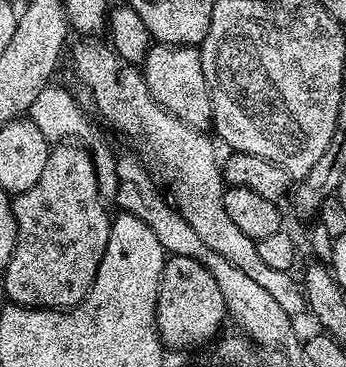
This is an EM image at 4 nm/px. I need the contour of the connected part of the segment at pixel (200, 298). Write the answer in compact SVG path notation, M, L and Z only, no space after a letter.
M173 255L164 262L155 314L155 324L164 348L176 347L179 351L187 351L202 343L210 344L224 330L223 319L227 318L225 297L221 297L221 289L217 289L213 273L209 273L201 261L195 261L193 257Z

